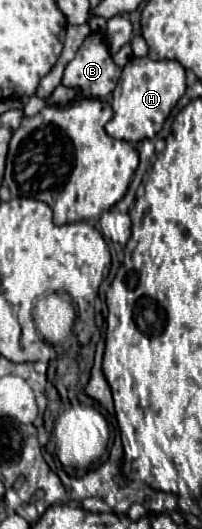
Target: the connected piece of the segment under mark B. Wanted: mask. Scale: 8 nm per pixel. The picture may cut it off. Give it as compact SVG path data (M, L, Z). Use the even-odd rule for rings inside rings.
M91 34L67 64L63 86L79 88L83 96L105 98L119 82L121 68L113 62L103 34Z

